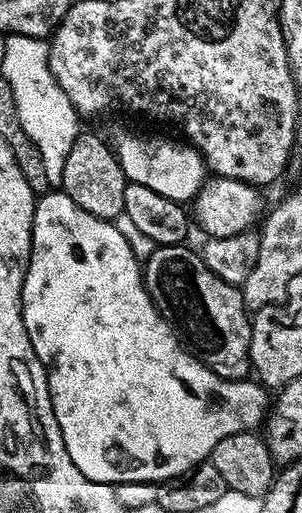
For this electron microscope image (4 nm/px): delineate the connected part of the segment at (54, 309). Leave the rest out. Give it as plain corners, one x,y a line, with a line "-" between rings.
62,194
51,195
40,195
35,202
31,231
31,261
23,283
23,321
33,350
47,371
47,389
51,395
53,414
57,418
57,426
61,426
61,438
65,438
65,450
69,450
73,466
77,466
77,470
81,470
85,478
112,486
125,482
158,482
173,478
177,474
185,474
191,468
204,463
210,457
213,446
221,442
221,438
229,438
229,434
256,431
267,419
268,389
251,378
226,380
213,374
209,366
202,364
188,351
175,329
157,310
151,295
147,292
147,285
143,282
141,263
133,256
133,251
129,248
124,235
117,230
115,223
81,210
81,206
73,202
73,198

